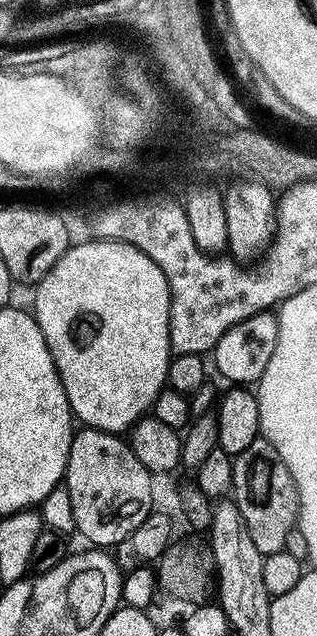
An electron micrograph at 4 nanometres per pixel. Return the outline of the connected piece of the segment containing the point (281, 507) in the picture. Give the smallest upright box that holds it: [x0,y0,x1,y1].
[231,439,299,556]

